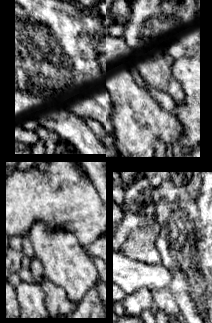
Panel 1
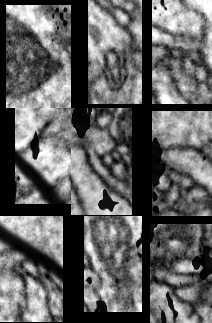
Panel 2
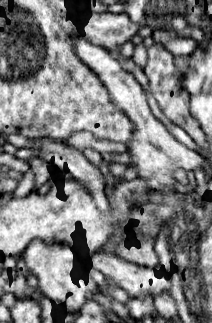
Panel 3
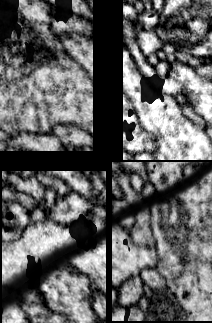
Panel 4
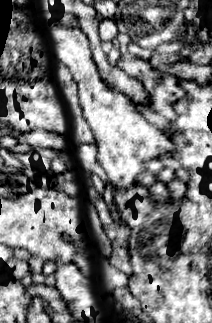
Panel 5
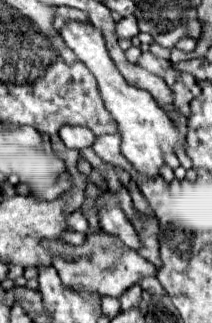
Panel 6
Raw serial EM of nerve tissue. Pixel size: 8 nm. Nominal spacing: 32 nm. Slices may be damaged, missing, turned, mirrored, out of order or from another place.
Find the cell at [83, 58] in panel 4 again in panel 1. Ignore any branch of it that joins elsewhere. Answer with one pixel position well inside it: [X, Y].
[139, 124]

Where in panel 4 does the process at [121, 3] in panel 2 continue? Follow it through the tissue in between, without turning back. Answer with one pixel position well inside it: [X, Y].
[203, 94]

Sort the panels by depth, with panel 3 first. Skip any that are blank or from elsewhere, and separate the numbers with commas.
3, 1, 2, 4, 5, 6

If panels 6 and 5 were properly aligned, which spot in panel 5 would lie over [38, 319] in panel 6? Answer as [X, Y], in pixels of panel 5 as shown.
[55, 317]

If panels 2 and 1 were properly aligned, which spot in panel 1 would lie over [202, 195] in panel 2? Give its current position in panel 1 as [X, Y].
[70, 149]

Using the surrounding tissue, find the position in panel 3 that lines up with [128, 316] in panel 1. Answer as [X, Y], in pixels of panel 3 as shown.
[130, 319]

